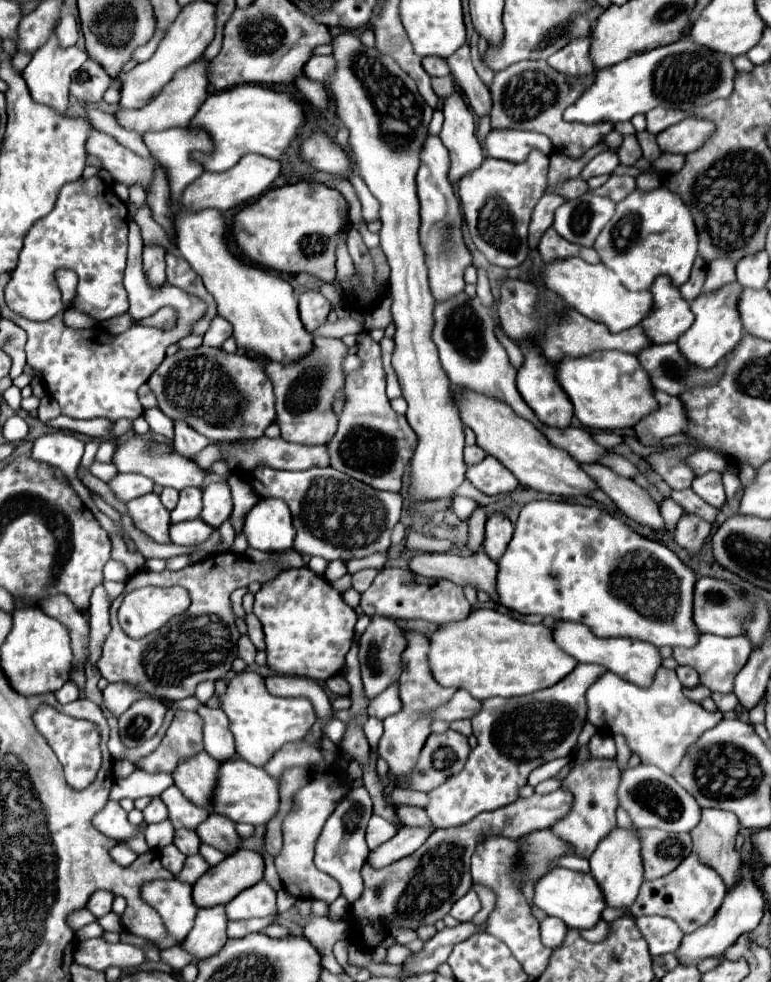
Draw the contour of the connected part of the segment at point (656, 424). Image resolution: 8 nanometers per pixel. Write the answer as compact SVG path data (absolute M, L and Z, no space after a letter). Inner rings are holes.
M654 391L658 401L658 409L648 413L634 425L634 431L642 445L656 445L662 437L682 433L686 427L686 417L682 413L682 403L674 395L666 395L664 391Z

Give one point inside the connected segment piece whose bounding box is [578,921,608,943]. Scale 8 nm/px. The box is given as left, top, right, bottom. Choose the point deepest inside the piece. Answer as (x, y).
(597, 933)

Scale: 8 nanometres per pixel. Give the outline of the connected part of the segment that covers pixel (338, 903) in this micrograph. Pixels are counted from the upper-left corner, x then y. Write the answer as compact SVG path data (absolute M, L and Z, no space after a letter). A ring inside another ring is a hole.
M336 899L334 903L330 903L330 919L334 921L340 921L340 915L344 915L346 911L350 909L350 905L346 903L346 899Z

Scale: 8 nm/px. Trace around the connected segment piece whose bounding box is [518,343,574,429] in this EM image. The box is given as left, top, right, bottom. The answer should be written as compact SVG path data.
M518 343L518 345L524 353L524 365L522 369L518 369L518 391L522 399L528 403L528 407L534 411L534 415L542 425L558 427L558 429L568 427L574 413L572 413L570 401L566 399L566 393L562 391L562 387L558 387L558 381L554 379L554 367L546 359L542 359L538 351L534 351L532 343Z

